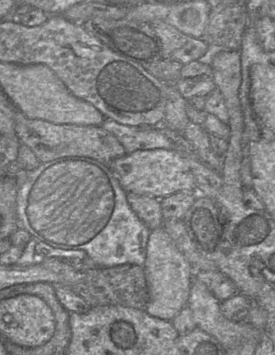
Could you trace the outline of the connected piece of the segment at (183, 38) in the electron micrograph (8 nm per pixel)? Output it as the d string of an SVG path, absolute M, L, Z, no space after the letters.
M155 20L150 26L161 42L163 60L186 65L197 61L208 50L209 44L205 40L188 36L164 21Z

